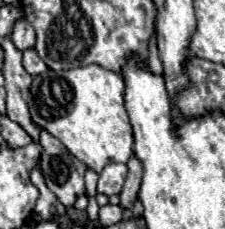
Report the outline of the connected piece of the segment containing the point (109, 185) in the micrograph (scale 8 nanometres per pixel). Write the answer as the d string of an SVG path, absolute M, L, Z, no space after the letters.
M108 163L98 179L98 191L106 193L106 195L114 195L120 193L120 189L124 187L124 179L126 179L128 167L126 163Z

